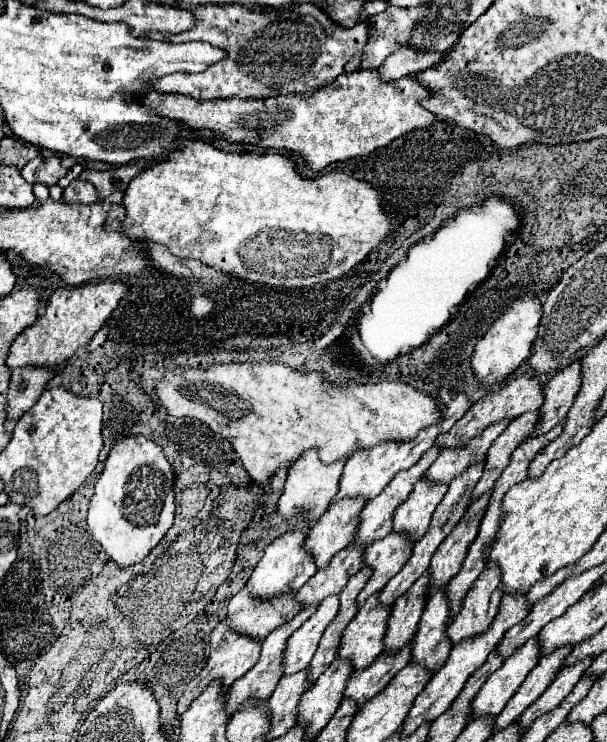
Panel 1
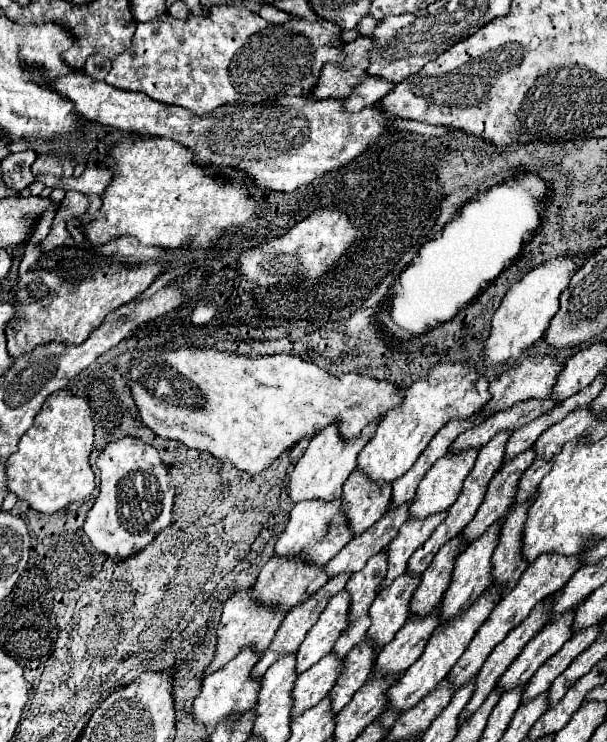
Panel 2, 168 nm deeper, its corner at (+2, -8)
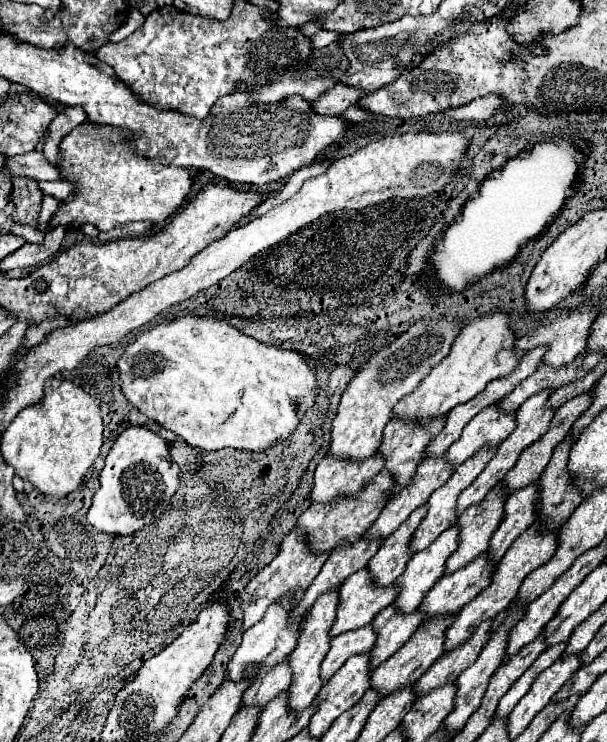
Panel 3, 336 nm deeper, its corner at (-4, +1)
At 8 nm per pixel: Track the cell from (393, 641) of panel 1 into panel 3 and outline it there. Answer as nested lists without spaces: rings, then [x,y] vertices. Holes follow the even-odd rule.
[[[497,485],[491,489],[491,493],[479,503],[469,507],[459,519],[459,541],[455,553],[447,559],[445,575],[451,575],[453,571],[459,571],[463,565],[479,557],[483,551],[487,551],[487,541],[491,539],[491,533],[497,529],[501,517],[503,517],[503,501],[507,499],[505,491]]]

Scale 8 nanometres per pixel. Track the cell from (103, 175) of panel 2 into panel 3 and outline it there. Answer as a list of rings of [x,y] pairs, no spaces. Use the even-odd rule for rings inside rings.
[[[31,151],[25,155],[15,155],[7,159],[7,167],[11,171],[11,177],[17,175],[25,175],[25,177],[33,177],[37,181],[55,181],[61,179],[61,171],[51,165],[41,151]]]

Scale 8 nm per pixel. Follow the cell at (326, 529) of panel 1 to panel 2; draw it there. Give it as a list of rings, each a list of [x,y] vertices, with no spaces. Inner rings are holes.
[[[353,470],[343,486],[343,510],[353,534],[373,526],[391,504],[391,484],[377,484],[361,470]]]

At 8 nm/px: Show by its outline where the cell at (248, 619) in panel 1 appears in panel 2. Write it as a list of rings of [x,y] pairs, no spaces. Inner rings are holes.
[[[273,554],[269,558],[269,562],[263,566],[263,570],[259,572],[259,578],[253,586],[253,596],[265,606],[273,606],[273,608],[279,608],[283,612],[289,612],[293,606],[301,604],[305,598],[309,598],[321,586],[325,586],[327,580],[329,580],[329,576],[325,574],[323,566],[315,566],[311,562],[305,562],[301,556],[277,556],[277,554]]]

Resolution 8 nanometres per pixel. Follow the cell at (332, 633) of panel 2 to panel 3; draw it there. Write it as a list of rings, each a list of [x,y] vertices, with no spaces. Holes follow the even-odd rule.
[[[367,569],[353,573],[339,587],[337,613],[329,635],[335,637],[345,631],[369,625],[383,607],[393,603],[393,597],[395,597],[393,585],[387,589],[377,589]]]

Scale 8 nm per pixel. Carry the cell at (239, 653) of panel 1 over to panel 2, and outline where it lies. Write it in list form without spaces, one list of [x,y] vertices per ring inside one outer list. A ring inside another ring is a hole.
[[[245,588],[245,590],[239,590],[235,592],[223,606],[223,618],[221,618],[221,626],[217,630],[217,636],[219,636],[219,642],[217,642],[217,654],[215,654],[215,660],[211,662],[209,670],[205,672],[211,674],[215,670],[219,670],[221,666],[225,666],[229,660],[233,660],[233,656],[237,656],[245,646],[251,646],[255,644],[257,646],[257,654],[261,656],[267,646],[271,644],[277,628],[283,624],[285,620],[285,614],[281,610],[271,610],[269,606],[263,606],[259,604],[253,596],[251,596],[251,588]]]

